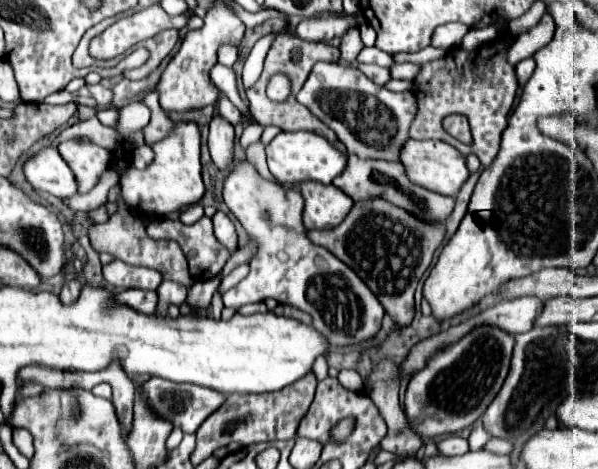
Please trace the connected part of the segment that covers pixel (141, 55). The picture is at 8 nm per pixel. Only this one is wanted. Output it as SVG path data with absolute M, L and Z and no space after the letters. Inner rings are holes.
M137 48L137 50L133 50L127 58L123 58L115 68L109 68L109 70L103 70L103 78L107 78L107 76L117 76L117 74L121 74L123 70L127 70L127 68L137 68L137 66L141 66L145 60L147 60L147 50L145 48Z

